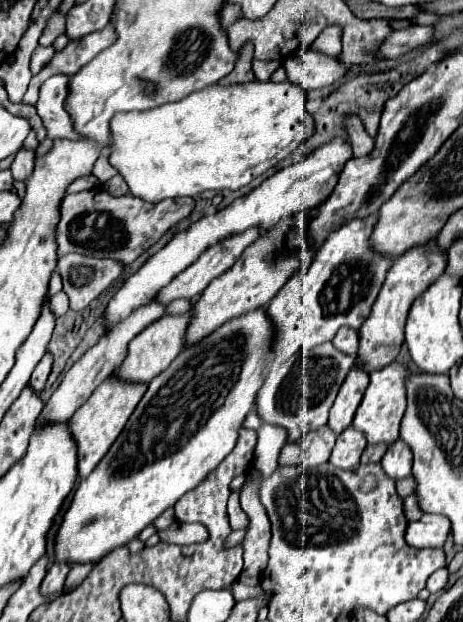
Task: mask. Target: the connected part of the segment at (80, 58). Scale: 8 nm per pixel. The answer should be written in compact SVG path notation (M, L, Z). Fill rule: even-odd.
M113 24L107 26L105 30L101 32L93 32L89 34L87 38L81 38L81 40L73 40L69 42L59 54L55 54L51 58L51 62L31 78L31 84L29 84L29 90L27 94L23 96L23 102L25 104L35 104L37 102L37 96L39 96L39 86L51 78L53 74L67 74L67 76L73 76L75 72L79 72L87 62L91 62L99 52L103 52L105 48L109 48L115 40L115 34L113 34Z

